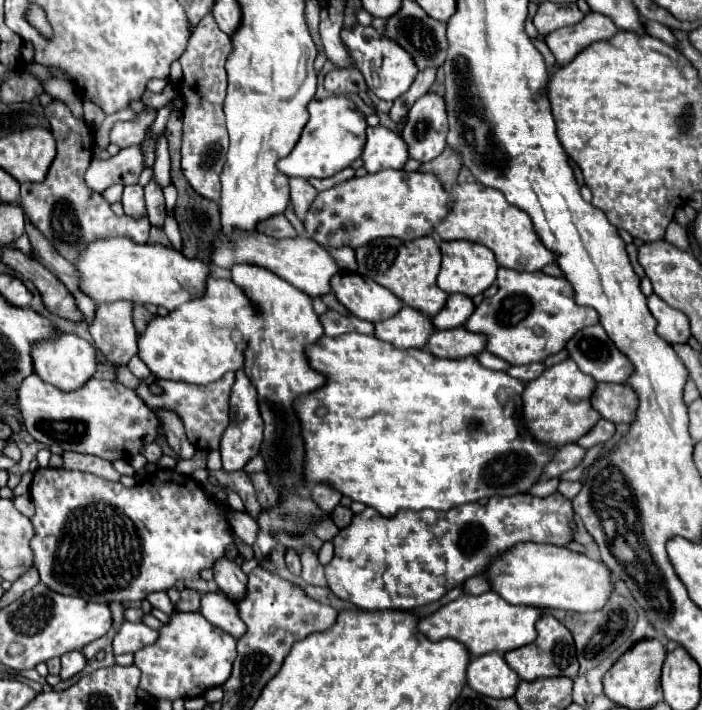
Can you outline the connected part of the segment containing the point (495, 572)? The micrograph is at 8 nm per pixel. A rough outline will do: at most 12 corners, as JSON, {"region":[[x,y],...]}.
{"region":[[516,544],[486,570],[510,604],[598,612],[604,562]]}

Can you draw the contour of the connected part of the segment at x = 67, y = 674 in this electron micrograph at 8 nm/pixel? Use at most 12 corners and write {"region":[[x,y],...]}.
{"region":[[66,652],[62,660],[62,680],[82,672],[86,658],[82,652]]}

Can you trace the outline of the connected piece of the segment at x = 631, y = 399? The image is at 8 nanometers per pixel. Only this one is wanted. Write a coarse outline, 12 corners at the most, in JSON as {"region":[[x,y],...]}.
{"region":[[598,384],[592,406],[614,424],[636,416],[628,384]]}

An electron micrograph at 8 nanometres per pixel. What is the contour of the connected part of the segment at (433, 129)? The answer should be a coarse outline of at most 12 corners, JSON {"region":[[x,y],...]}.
{"region":[[428,92],[410,108],[402,138],[410,158],[446,148],[444,96]]}

